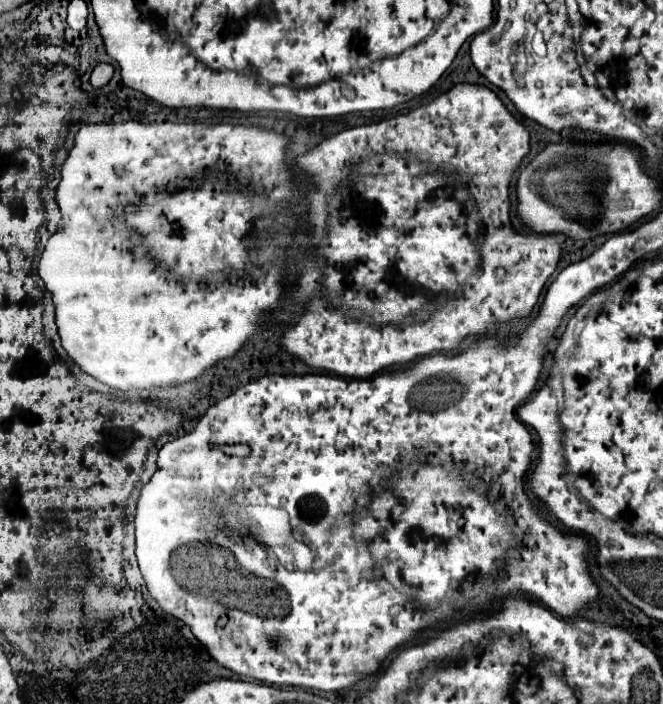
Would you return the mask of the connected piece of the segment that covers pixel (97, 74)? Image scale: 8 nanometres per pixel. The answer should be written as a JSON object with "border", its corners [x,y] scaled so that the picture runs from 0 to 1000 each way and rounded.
{"border":[[[148,89],[139,101],[139,109],[136,109],[136,118],[142,124],[154,124],[163,118],[163,98],[172,98],[166,89]]]}

